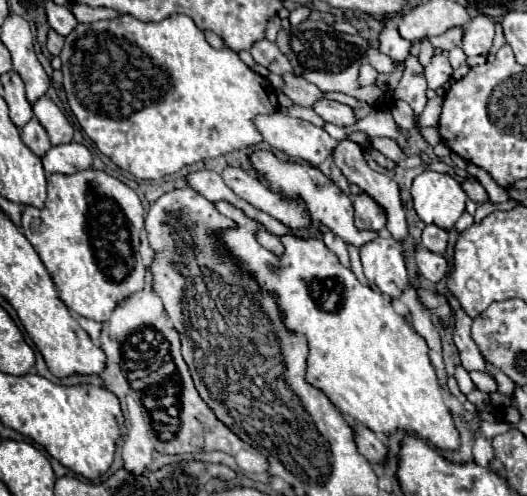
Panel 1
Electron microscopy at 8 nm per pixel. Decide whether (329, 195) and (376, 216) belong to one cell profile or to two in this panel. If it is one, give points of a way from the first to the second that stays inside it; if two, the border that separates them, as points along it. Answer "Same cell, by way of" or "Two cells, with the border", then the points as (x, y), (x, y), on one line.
Two cells, with the border (351, 197), (351, 206), (354, 207), (355, 226), (362, 231), (372, 230), (380, 233)

